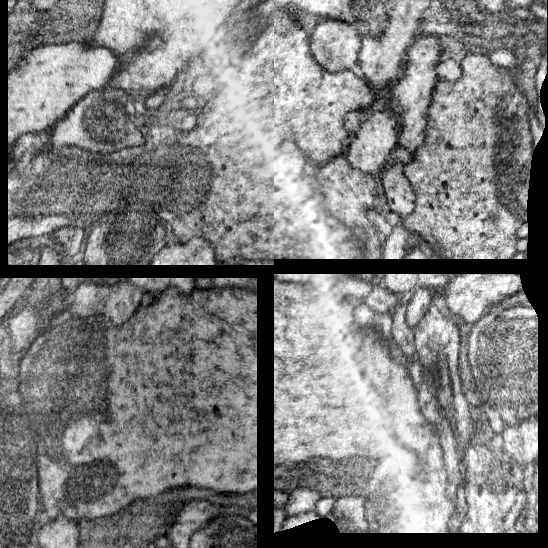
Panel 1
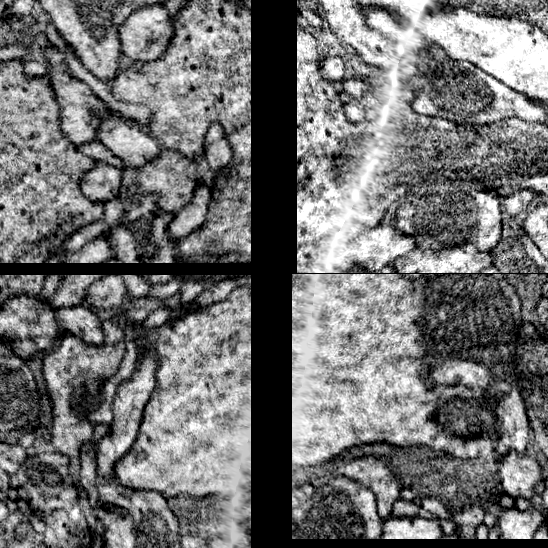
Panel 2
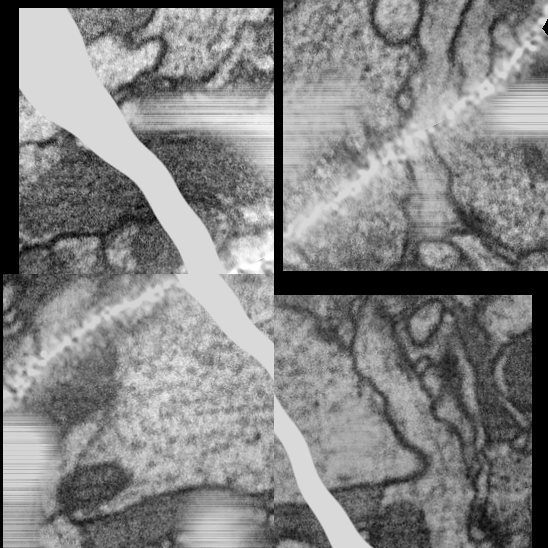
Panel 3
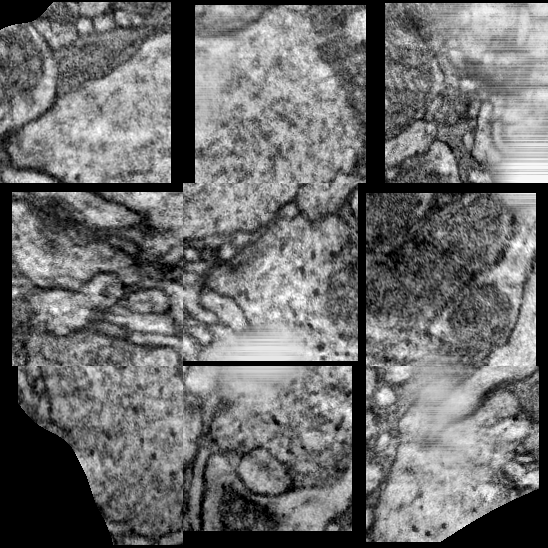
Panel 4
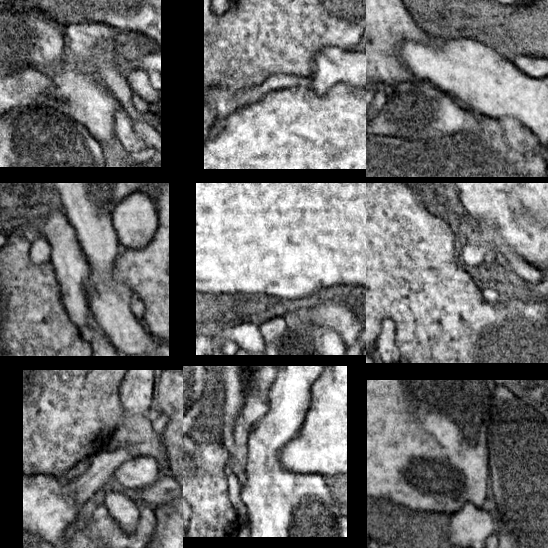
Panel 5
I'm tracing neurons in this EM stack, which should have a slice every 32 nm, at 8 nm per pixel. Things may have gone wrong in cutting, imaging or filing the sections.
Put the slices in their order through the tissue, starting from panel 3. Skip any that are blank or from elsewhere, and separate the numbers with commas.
3, 5, 1, 2, 4

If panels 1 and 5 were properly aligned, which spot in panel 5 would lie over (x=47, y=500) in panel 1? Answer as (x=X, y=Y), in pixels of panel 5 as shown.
(x=483, y=487)

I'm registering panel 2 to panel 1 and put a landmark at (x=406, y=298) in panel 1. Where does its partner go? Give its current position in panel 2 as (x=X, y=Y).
(x=102, y=316)

